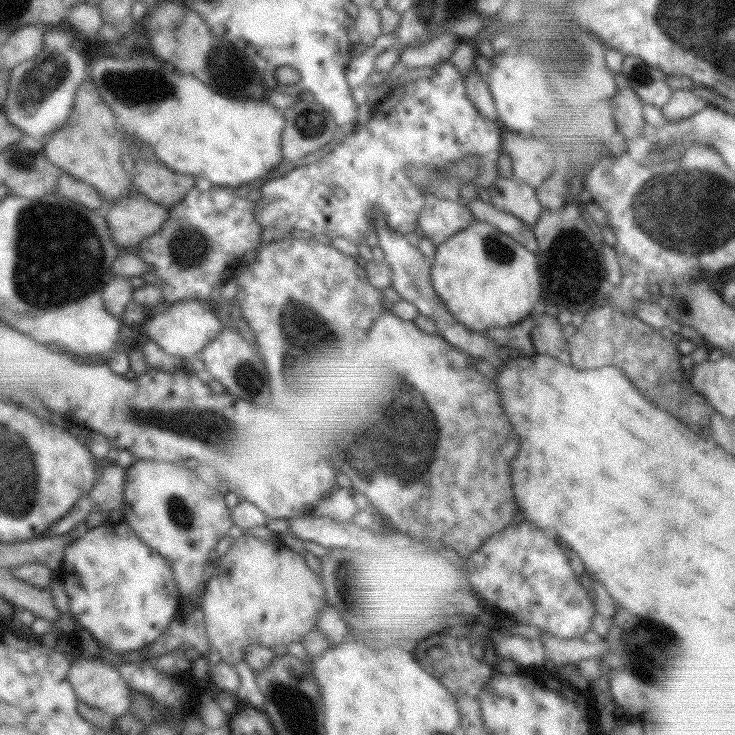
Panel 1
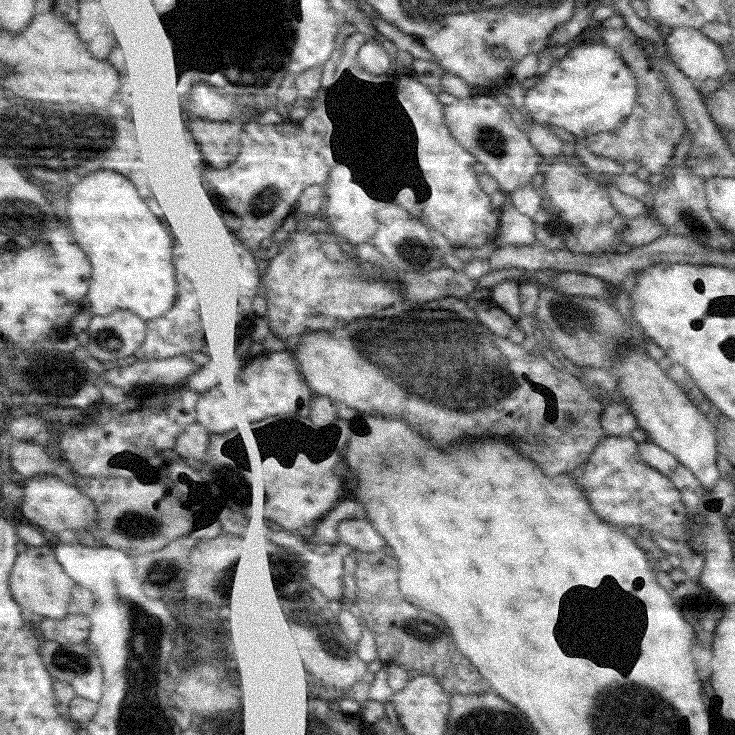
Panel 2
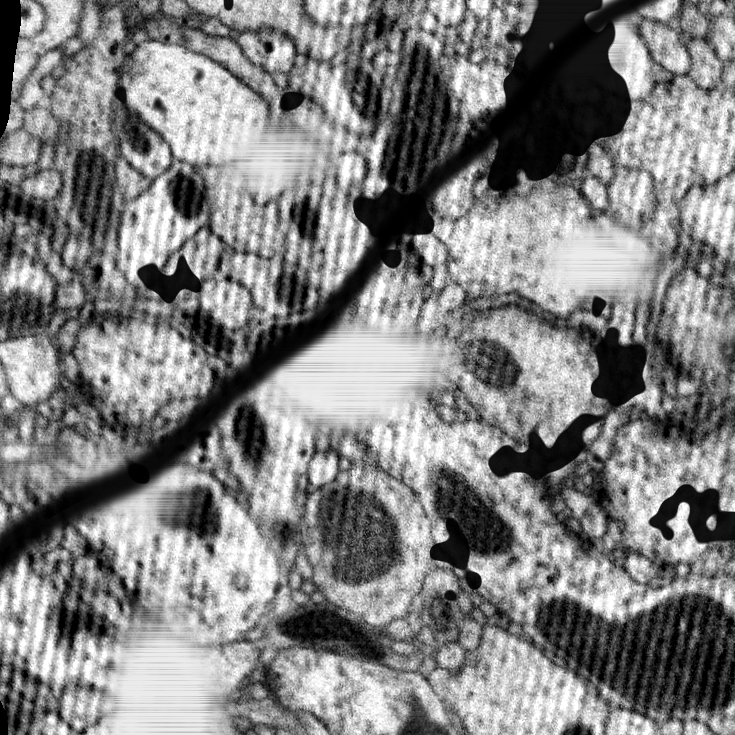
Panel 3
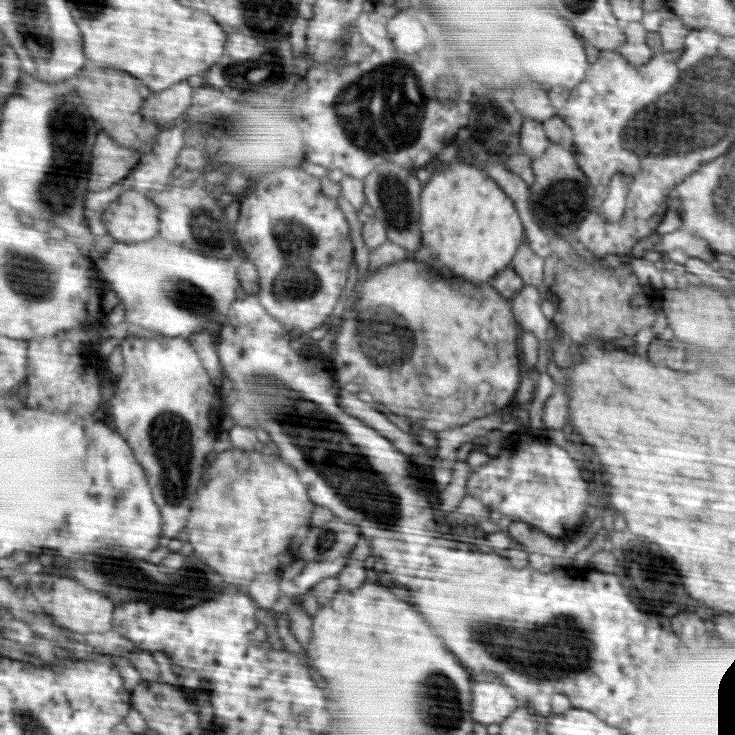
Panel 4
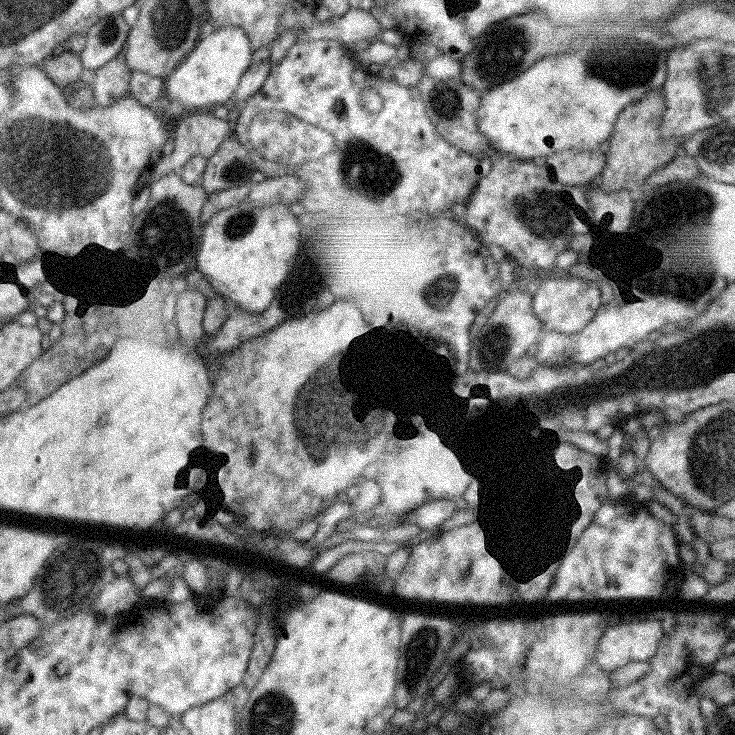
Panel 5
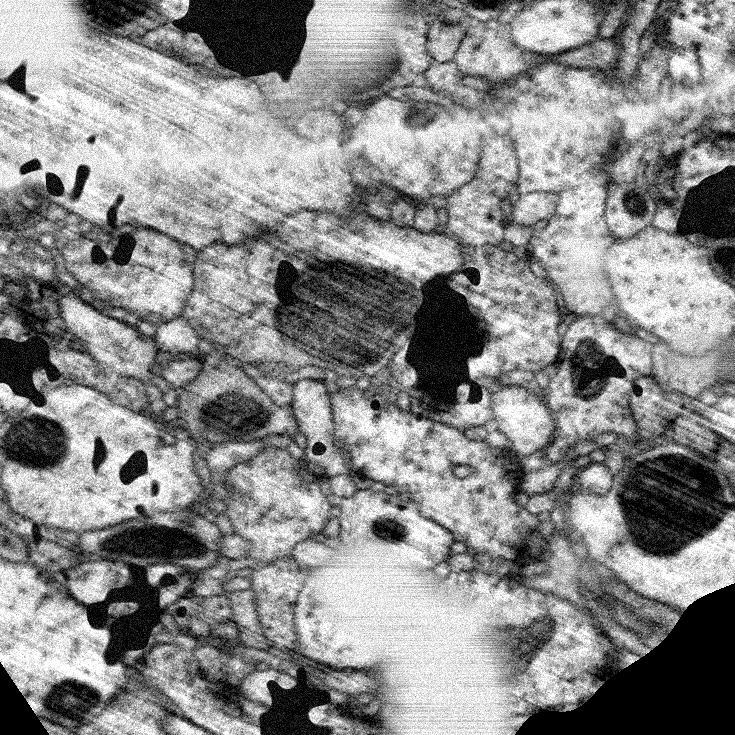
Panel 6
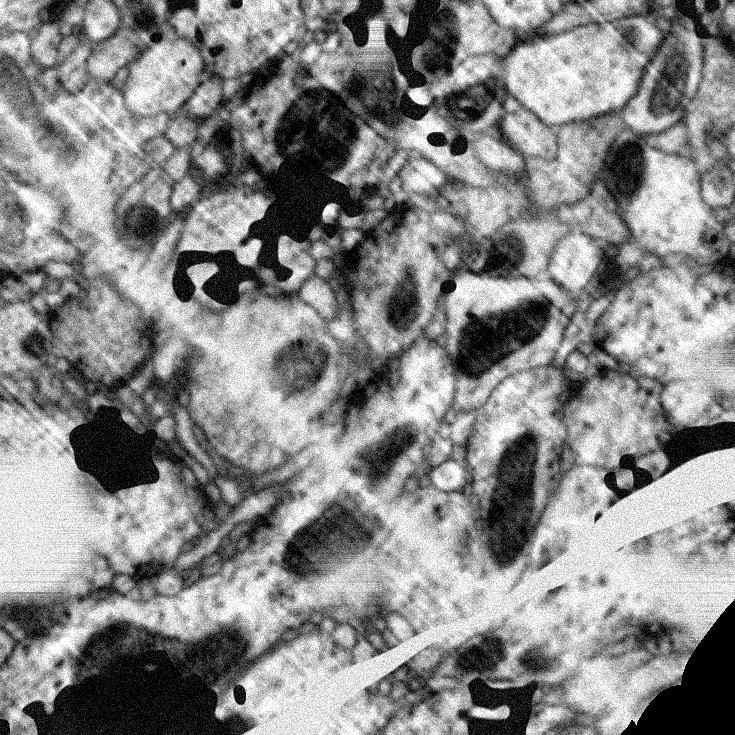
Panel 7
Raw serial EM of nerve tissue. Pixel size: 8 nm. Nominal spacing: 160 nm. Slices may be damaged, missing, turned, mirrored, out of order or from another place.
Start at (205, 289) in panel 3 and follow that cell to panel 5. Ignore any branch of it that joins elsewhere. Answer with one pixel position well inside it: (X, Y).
(565, 306)

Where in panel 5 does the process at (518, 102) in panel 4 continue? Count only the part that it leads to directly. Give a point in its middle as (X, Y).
(200, 135)

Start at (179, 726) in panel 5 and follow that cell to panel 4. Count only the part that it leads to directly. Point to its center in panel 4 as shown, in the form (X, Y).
(520, 726)

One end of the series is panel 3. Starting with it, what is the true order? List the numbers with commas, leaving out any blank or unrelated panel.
3, 7, 4, 5, 1, 6, 2

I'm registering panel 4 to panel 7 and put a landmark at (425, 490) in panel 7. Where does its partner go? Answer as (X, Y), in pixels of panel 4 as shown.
(263, 450)

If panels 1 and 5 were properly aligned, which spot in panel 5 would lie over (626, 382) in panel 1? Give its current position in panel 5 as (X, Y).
(110, 349)

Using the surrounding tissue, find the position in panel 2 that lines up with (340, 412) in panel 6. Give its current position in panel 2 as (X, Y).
(490, 278)

